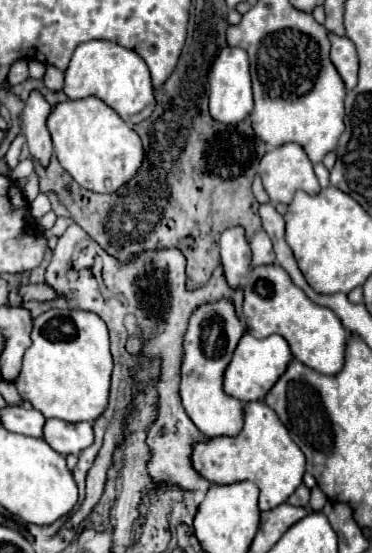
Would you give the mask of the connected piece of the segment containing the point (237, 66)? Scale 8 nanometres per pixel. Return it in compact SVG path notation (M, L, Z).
M225 46L213 62L209 76L209 112L215 120L223 124L237 124L253 110L253 94L251 94L251 76L249 76L249 60L243 48Z

